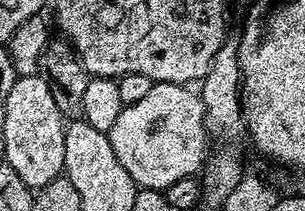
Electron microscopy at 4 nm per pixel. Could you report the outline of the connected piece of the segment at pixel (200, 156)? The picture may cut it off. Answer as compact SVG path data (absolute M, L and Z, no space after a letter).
M157 81L150 95L130 101L107 133L118 163L141 189L168 189L178 179L196 177L210 156L210 138L204 122L204 104L199 92L188 85Z

